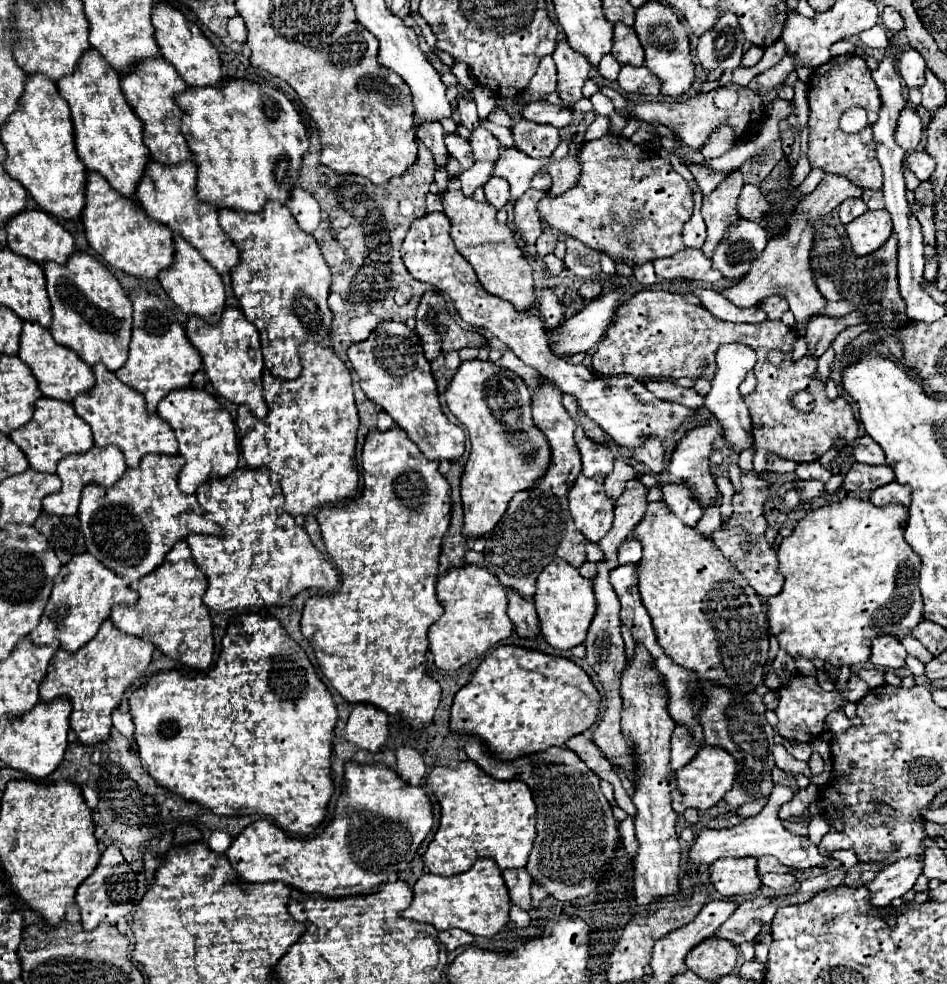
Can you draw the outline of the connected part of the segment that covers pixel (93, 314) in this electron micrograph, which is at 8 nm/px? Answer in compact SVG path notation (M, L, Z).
M73 252L67 264L43 264L47 292L53 308L51 334L55 342L75 350L89 366L103 362L111 372L117 372L125 360L131 340L131 300L119 280L87 252Z

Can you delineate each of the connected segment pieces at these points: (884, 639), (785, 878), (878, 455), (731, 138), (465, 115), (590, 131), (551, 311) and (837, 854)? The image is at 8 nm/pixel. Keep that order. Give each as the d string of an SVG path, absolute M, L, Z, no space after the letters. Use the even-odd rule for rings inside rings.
M881 636L871 642L871 658L869 662L877 668L889 668L899 670L905 666L907 652L903 644L893 636Z
M765 874L761 882L773 890L785 890L797 882L795 874Z
M861 436L857 438L857 442L853 444L853 450L851 450L853 458L857 462L863 462L863 464L885 464L885 452L881 450L881 446L871 438L871 436Z
M721 124L711 136L709 136L709 142L701 148L701 154L705 158L717 158L721 154L725 154L729 148L733 148L737 142L733 130L725 124Z
M457 96L457 110L461 116L461 124L469 130L475 130L479 126L479 116L477 116L477 108L475 102L463 96Z
M595 116L595 120L593 120L593 124L585 130L585 140L593 140L593 138L601 138L601 136L605 136L609 132L609 118L605 118L605 116Z
M549 288L541 292L541 298L539 298L539 310L541 310L545 322L549 324L549 330L557 328L557 326L561 324L561 320L563 320L563 310L561 310L561 308L557 310L555 300L557 300L557 296L555 296ZM557 316L559 316L559 318L557 318Z
M839 850L833 852L834 859L839 860L844 865L845 871L858 863L858 858L852 850Z

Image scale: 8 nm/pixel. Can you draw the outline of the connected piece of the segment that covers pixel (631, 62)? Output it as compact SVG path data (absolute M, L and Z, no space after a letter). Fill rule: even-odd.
M615 24L615 38L613 38L613 58L621 66L641 66L643 64L643 48L639 38L631 26Z

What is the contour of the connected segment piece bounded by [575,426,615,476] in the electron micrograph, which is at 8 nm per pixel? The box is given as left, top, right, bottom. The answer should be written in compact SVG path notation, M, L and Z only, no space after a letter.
M577 426L577 430L575 430L575 442L577 442L577 448L581 452L585 476L595 476L597 472L601 472L601 474L611 472L615 456L607 446L595 444L595 440L591 440L581 426Z

